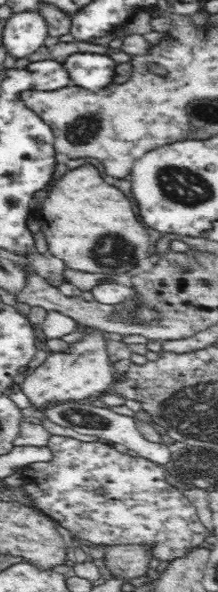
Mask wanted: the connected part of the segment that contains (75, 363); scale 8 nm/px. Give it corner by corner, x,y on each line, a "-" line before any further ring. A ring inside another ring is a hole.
89,328
90,333
79,342
69,344
68,349
48,354
46,360
36,366
34,372
21,383
22,391
28,396
32,407
46,408
60,401
82,402
94,393
106,391
112,385
115,371
107,350
109,340
100,329

